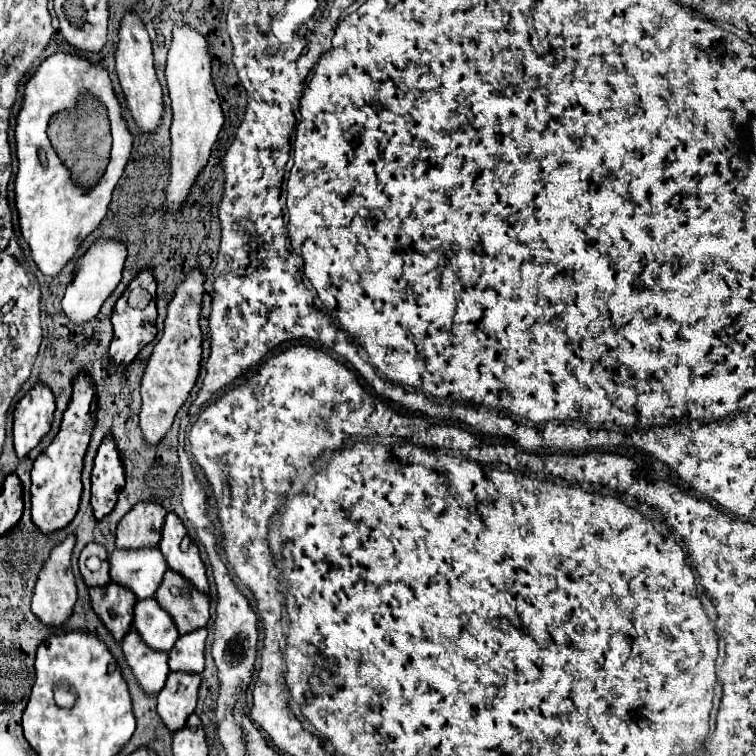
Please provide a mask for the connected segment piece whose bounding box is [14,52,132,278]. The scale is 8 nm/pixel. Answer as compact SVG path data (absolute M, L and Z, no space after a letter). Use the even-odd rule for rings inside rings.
M52 54L48 56L36 74L26 82L22 108L16 118L16 156L18 156L18 174L16 174L16 208L20 216L20 230L24 240L32 250L32 260L44 276L58 276L62 268L72 260L80 242L96 230L100 220L106 216L112 190L118 184L124 166L130 158L132 136L126 128L126 122L120 116L120 104L114 96L106 68L92 66L88 60L72 54ZM80 92L96 92L108 108L108 118L112 120L112 160L100 182L90 190L82 190L72 182L64 164L56 156L52 144L48 144L48 120L64 108L72 108L80 100Z

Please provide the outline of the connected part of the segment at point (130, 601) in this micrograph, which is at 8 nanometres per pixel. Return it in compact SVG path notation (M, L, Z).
M110 582L104 588L90 588L90 604L112 638L122 642L126 632L132 628L132 608L136 604L132 592Z

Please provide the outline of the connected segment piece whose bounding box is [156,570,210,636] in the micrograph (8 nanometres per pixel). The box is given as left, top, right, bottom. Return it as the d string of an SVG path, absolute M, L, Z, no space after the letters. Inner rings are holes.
M166 570L164 580L156 590L156 600L172 616L180 636L204 628L210 618L210 598L200 596L192 584L188 592L188 580L174 570Z

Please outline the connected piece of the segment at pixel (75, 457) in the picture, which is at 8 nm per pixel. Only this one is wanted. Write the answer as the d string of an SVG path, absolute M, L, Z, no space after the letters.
M80 374L74 380L74 394L64 412L60 432L56 434L52 444L42 452L42 456L36 458L34 468L32 468L32 488L30 488L32 522L36 524L36 528L44 530L44 534L66 528L78 512L78 504L80 504L80 496L82 496L80 472L82 472L84 454L86 454L86 448L90 442L90 434L94 428L94 420L96 420L94 386L88 376Z

